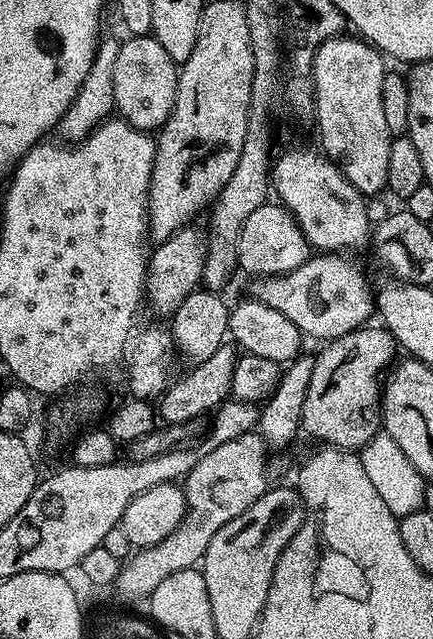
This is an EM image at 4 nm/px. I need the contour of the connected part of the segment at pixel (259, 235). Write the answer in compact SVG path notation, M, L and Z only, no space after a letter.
M268 203L257 207L257 211L253 211L253 215L245 219L245 223L241 223L241 235L237 239L237 255L239 256L238 268L242 272L244 269L245 272L252 273L250 275L252 278L262 279L288 273L299 267L301 263L305 263L309 256L309 246L301 227L295 222L295 216L278 203Z

